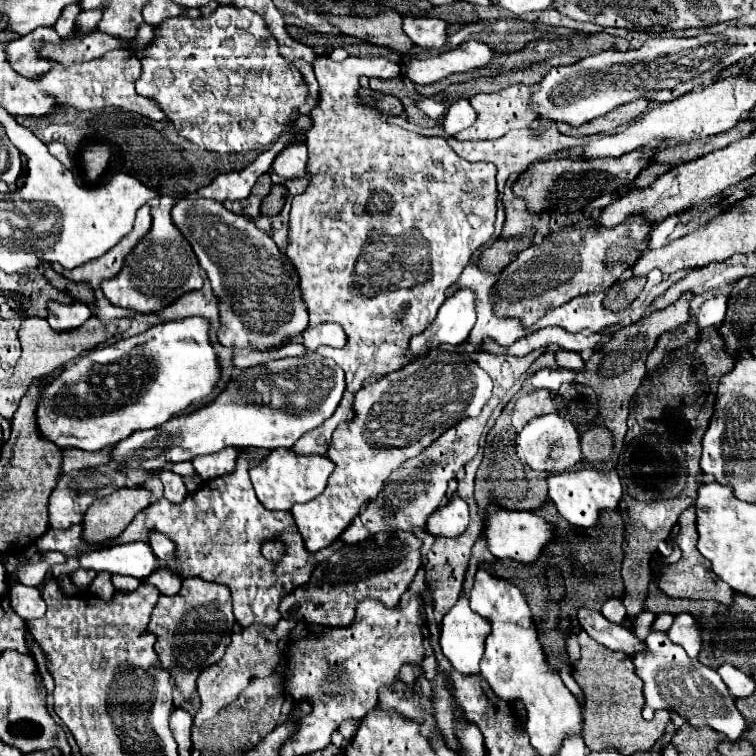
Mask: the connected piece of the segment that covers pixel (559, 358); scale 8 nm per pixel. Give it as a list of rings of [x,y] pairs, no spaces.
[[[558,349],[554,355],[556,355],[556,363],[558,363],[558,367],[562,367],[562,369],[580,371],[580,369],[584,367],[584,361],[582,361],[582,357],[580,357],[578,353],[574,353],[574,351]]]

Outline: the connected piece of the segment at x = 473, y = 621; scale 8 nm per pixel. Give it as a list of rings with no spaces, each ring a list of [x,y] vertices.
[[[462,595],[456,605],[444,615],[440,629],[440,651],[450,661],[450,665],[460,673],[480,673],[480,657],[484,653],[484,641],[488,637],[490,625],[480,615],[476,615],[468,605],[468,595]]]

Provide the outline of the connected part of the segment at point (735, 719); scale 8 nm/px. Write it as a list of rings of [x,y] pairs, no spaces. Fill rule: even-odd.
[[[658,613],[656,621],[652,623],[652,629],[654,633],[650,633],[644,639],[644,653],[636,653],[636,657],[632,657],[632,663],[636,665],[636,675],[644,681],[646,719],[650,719],[652,713],[658,709],[668,709],[668,711],[676,711],[694,727],[708,725],[724,733],[730,741],[738,739],[742,735],[742,729],[746,729],[746,723],[744,723],[744,717],[738,713],[732,695],[728,693],[726,685],[722,683],[720,675],[714,669],[702,665],[698,659],[690,659],[690,657],[696,657],[702,647],[700,621],[692,615],[676,615],[674,619],[670,613]],[[662,629],[668,629],[668,633],[664,633]]]

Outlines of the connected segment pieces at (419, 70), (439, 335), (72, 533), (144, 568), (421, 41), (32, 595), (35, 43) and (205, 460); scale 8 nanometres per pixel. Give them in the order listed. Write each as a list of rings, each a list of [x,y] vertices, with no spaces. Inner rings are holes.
[[[466,41],[456,51],[442,53],[434,59],[411,59],[402,64],[402,74],[418,85],[436,83],[452,73],[486,67],[492,59],[492,49],[478,41]]]
[[[472,289],[454,291],[438,311],[436,321],[422,333],[412,337],[410,355],[424,357],[438,351],[438,345],[460,345],[468,339],[476,323],[476,293]]]
[[[74,525],[72,529],[64,531],[64,529],[48,529],[38,541],[38,553],[44,555],[48,551],[60,551],[64,553],[66,557],[72,557],[72,555],[78,555],[82,551],[88,551],[88,549],[94,549],[94,545],[88,545],[82,541],[80,537],[82,533],[82,525]]]
[[[134,541],[128,545],[116,545],[84,553],[80,555],[78,563],[86,569],[130,575],[142,581],[144,577],[148,577],[148,573],[156,571],[158,557],[146,541]]]
[[[404,17],[404,33],[414,44],[425,48],[441,48],[446,42],[447,22],[436,17]]]
[[[22,585],[22,589],[10,589],[10,603],[12,609],[16,609],[16,615],[24,617],[26,623],[46,613],[46,603],[36,587]]]
[[[38,27],[36,31],[10,41],[6,47],[6,59],[16,73],[36,79],[44,75],[52,65],[52,61],[40,59],[38,51],[48,43],[60,43],[60,41],[62,39],[54,33],[52,27]]]
[[[226,447],[217,453],[212,453],[212,455],[194,457],[190,463],[194,465],[196,473],[202,479],[216,479],[226,473],[234,473],[238,457],[240,457],[240,449]]]

